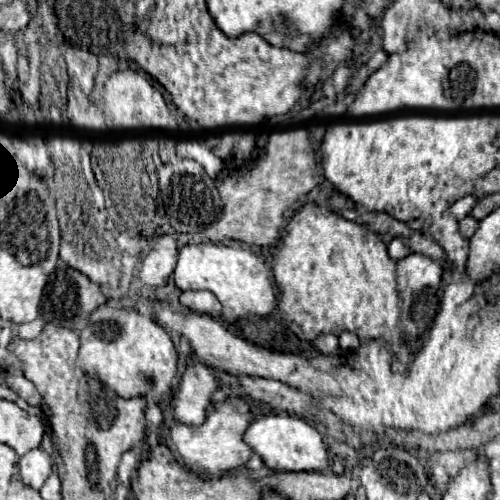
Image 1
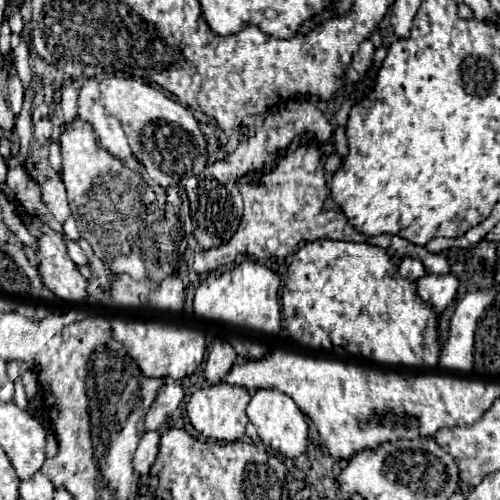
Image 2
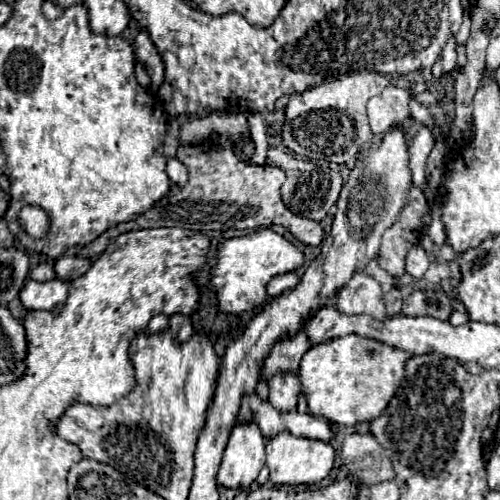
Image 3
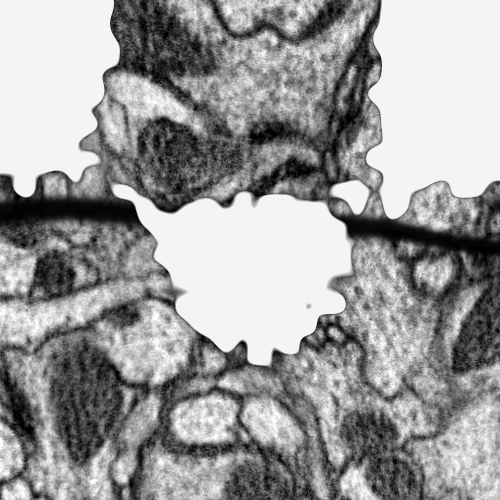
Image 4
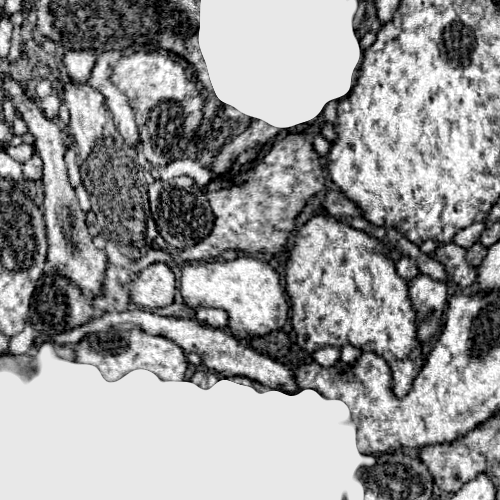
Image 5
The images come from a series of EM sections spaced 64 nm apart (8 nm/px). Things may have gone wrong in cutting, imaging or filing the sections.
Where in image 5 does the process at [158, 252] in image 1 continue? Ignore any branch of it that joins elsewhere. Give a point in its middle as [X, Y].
[156, 288]

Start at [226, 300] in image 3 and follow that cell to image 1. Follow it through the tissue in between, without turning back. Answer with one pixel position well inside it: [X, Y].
[236, 276]

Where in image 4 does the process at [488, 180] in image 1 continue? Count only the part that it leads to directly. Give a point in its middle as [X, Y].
[497, 224]

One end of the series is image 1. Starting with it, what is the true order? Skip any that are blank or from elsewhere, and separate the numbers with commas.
1, 5, 2, 4, 3

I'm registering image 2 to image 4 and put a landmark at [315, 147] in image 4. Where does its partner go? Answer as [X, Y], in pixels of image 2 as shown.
[327, 120]

